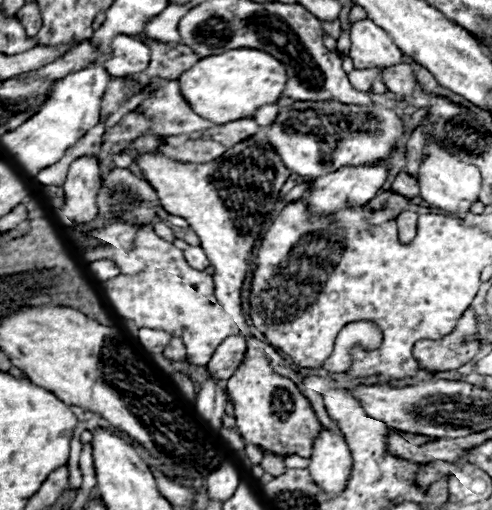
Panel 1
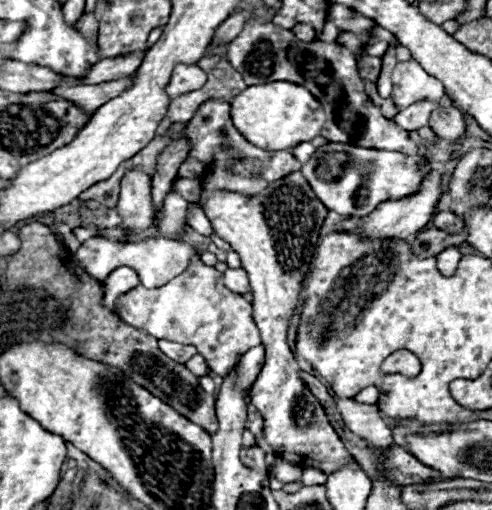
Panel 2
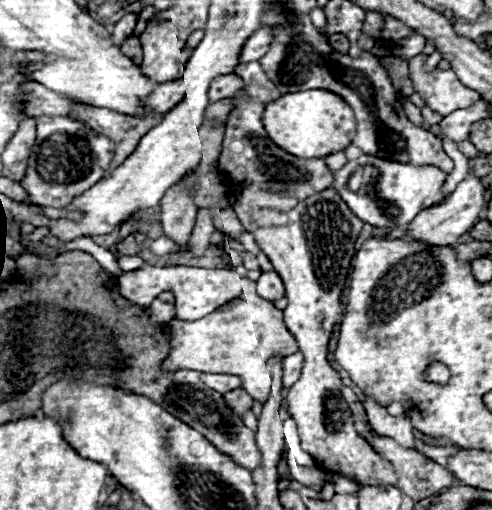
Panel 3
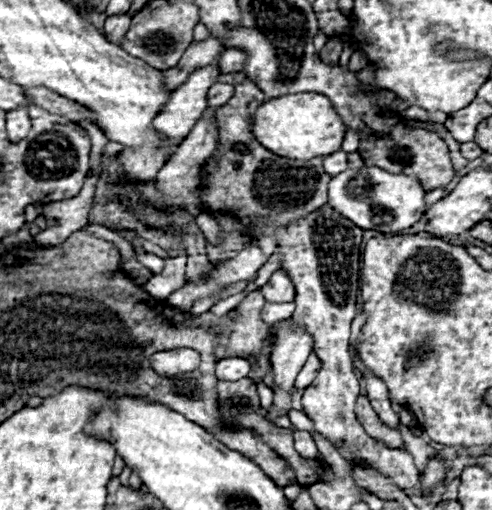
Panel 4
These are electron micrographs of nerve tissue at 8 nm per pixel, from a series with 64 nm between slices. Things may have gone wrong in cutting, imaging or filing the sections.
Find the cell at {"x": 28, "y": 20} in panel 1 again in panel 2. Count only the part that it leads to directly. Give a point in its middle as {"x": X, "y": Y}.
{"x": 88, "y": 25}

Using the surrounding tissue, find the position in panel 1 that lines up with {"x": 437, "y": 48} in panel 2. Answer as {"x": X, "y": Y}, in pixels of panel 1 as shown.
{"x": 392, "y": 4}

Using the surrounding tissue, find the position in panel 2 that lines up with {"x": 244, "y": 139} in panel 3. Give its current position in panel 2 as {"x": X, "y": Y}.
{"x": 208, "y": 129}

